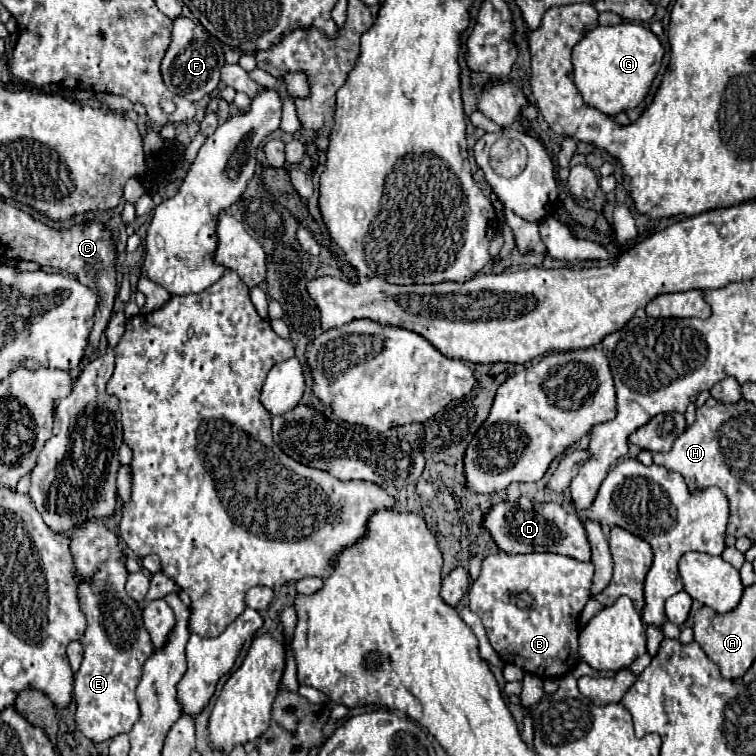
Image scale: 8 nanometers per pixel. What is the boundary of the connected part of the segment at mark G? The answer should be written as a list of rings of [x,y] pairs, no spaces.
[[[621,22],[615,26],[597,24],[593,30],[587,30],[573,48],[573,82],[591,108],[615,116],[643,102],[663,54],[659,38],[637,22]]]

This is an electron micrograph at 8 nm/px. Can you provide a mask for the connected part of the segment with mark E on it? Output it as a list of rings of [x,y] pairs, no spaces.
[[[91,520],[87,526],[77,528],[71,536],[71,554],[77,574],[83,576],[79,596],[87,616],[87,630],[81,638],[85,656],[75,674],[75,724],[85,738],[99,744],[121,732],[131,732],[139,720],[135,688],[141,680],[143,662],[153,652],[153,644],[143,626],[141,608],[125,592],[127,570],[121,562],[125,552],[119,550],[117,536],[105,528],[103,520]]]

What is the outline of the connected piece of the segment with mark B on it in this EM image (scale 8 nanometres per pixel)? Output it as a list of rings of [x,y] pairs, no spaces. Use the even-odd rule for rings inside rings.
[[[497,552],[483,560],[481,576],[469,588],[467,606],[481,618],[493,650],[505,664],[515,664],[539,678],[557,678],[579,662],[579,614],[591,598],[591,578],[591,562],[549,552]]]

